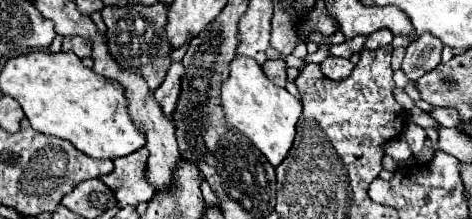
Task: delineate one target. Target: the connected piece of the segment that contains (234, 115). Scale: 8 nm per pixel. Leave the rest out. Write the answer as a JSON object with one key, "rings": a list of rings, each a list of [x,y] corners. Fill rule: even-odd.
{"rings":[[[235,55],[235,59],[229,63],[229,77],[223,79],[221,85],[221,107],[225,121],[245,133],[253,145],[271,161],[271,165],[277,167],[285,159],[293,145],[295,125],[301,115],[301,101],[287,89],[275,87],[253,57]]]}

